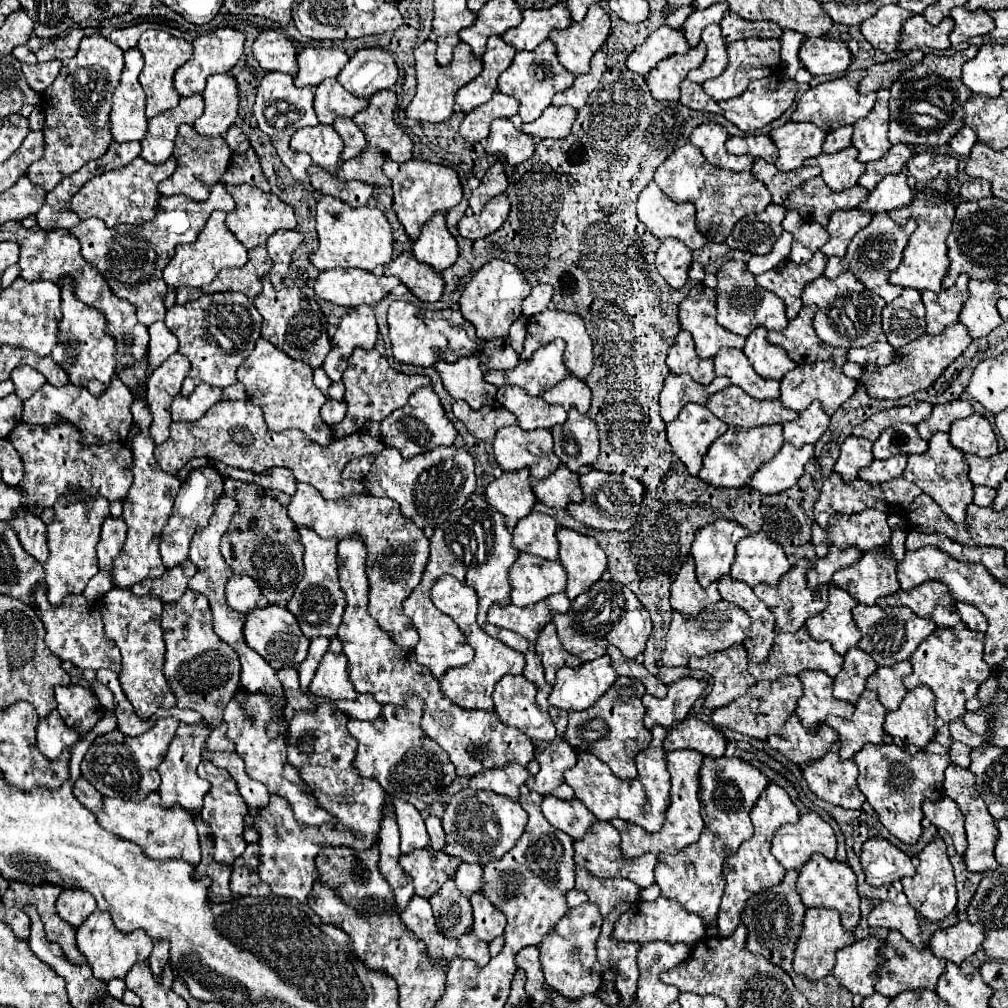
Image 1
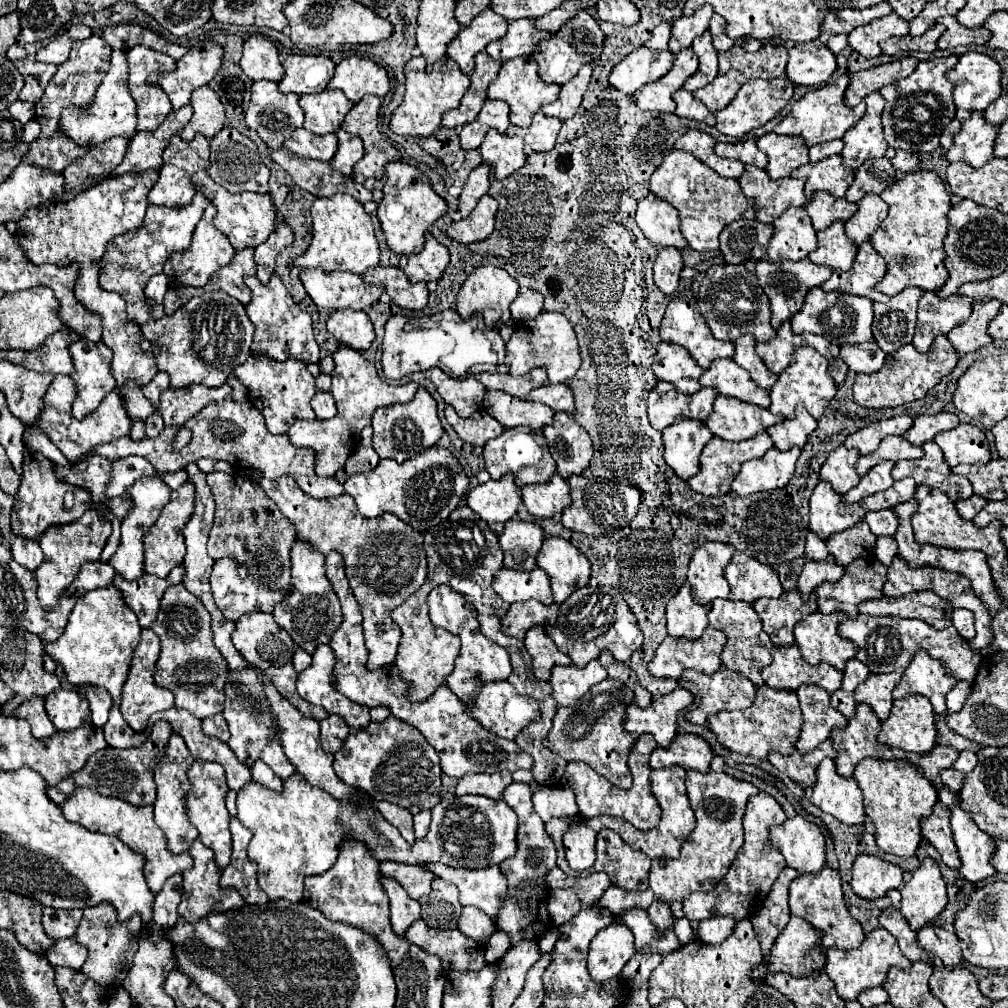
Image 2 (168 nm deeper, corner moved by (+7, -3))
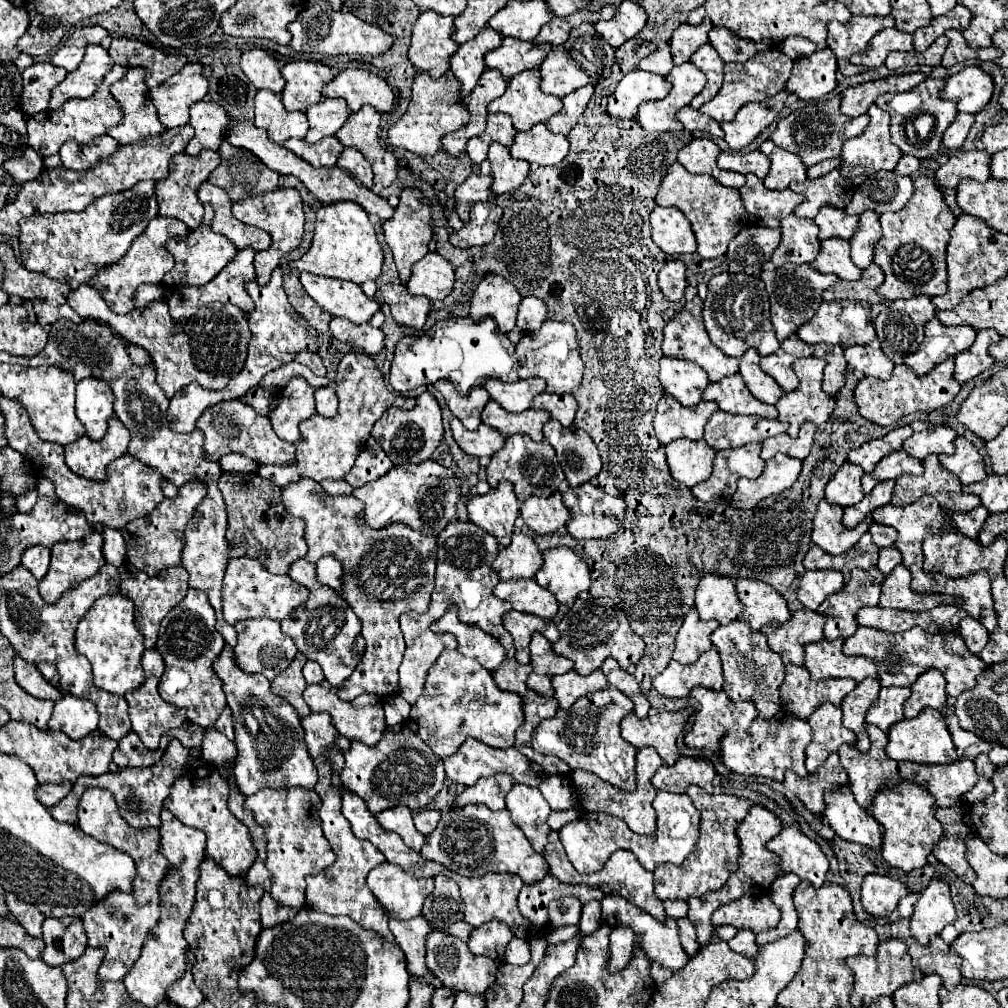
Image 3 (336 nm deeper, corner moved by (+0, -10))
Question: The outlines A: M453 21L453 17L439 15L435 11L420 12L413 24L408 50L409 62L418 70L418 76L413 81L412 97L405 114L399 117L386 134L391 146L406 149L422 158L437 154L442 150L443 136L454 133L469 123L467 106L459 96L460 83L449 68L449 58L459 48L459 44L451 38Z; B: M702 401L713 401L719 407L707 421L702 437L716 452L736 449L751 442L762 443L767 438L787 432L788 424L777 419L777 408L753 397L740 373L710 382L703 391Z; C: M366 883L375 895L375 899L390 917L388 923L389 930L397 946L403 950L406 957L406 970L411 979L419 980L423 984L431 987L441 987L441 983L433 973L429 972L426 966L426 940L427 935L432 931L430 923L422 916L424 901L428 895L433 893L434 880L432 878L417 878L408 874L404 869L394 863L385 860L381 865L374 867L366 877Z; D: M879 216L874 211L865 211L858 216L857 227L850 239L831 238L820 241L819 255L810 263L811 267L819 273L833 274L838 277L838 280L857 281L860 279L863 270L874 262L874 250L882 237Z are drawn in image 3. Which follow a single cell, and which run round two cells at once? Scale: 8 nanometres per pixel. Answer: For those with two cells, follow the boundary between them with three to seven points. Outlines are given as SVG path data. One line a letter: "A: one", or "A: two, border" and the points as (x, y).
A: two, border (450, 70), (439, 78), (432, 78), (424, 71), (418, 72)
B: two, border (719, 410), (725, 410), (733, 414), (751, 414), (776, 419)
C: two, border (421, 915), (419, 914), (408, 919), (390, 919)
D: two, border (848, 239), (850, 258), (862, 270)

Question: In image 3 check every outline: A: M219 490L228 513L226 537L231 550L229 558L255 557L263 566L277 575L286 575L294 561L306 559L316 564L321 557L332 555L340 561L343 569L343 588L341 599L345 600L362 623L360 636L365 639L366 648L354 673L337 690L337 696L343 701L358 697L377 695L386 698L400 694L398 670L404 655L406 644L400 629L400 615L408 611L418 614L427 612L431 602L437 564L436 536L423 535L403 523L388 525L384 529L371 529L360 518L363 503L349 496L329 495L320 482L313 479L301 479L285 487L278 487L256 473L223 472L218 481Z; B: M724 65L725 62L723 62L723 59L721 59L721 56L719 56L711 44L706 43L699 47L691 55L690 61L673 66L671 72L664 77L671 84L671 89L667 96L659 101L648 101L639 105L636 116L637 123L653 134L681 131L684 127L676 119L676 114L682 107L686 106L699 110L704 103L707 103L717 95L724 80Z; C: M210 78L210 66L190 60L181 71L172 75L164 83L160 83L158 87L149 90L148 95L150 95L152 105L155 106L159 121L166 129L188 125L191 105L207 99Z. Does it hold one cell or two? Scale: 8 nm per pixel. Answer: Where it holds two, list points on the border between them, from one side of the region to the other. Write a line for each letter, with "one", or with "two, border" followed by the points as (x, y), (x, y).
A: two, border (282, 488), (281, 497), (283, 505), (305, 524), (303, 538), (307, 550), (304, 557)
B: two, border (690, 60), (705, 76), (704, 85), (690, 101), (690, 105)
C: one

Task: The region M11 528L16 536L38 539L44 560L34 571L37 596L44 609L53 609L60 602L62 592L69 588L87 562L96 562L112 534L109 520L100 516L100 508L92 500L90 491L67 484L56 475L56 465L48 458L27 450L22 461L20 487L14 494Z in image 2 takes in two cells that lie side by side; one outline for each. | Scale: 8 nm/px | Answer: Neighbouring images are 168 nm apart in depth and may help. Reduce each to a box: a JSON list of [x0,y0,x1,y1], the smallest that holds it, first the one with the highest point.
[[11,451,97,539],[34,506,111,609]]

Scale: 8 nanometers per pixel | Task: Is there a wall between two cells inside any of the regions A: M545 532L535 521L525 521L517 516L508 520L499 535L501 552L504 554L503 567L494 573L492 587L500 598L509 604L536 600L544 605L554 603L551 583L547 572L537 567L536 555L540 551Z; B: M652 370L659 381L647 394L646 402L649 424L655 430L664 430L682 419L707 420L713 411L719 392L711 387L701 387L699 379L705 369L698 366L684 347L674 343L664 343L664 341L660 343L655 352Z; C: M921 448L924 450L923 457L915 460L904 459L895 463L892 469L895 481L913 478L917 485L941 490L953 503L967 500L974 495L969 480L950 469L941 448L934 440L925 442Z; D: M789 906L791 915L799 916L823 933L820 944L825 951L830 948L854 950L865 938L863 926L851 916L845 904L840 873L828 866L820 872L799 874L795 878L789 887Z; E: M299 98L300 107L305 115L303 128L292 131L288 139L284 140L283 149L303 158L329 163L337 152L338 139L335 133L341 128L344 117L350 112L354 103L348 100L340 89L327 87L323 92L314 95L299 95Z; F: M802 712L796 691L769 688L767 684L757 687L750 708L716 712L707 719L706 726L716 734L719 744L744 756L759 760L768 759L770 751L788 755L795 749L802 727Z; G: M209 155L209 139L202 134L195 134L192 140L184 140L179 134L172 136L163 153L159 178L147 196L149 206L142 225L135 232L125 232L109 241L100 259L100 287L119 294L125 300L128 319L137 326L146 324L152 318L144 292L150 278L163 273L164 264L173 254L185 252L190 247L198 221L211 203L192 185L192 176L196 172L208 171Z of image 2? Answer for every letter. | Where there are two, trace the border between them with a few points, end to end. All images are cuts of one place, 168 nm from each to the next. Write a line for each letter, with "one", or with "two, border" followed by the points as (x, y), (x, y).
A: two, border (503, 567), (511, 567), (517, 570), (529, 570), (537, 567)
B: two, border (659, 381), (663, 380), (671, 383), (679, 391), (685, 393), (692, 393), (700, 386)
C: one
D: one
E: two, border (303, 127), (318, 134), (334, 133)
F: one
G: two, border (197, 191), (186, 205), (149, 204)

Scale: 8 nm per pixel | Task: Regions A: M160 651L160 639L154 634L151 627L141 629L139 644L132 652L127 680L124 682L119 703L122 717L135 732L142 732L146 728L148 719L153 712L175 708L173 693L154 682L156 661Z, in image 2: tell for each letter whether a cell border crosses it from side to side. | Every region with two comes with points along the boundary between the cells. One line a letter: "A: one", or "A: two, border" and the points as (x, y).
A: one

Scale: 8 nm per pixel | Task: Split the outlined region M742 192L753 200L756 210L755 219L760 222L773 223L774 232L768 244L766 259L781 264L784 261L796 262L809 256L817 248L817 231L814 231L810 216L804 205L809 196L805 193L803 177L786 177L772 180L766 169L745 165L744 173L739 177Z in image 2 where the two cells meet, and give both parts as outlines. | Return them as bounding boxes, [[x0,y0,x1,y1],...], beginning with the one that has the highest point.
[[739,165,809,223],[766,207,817,264]]

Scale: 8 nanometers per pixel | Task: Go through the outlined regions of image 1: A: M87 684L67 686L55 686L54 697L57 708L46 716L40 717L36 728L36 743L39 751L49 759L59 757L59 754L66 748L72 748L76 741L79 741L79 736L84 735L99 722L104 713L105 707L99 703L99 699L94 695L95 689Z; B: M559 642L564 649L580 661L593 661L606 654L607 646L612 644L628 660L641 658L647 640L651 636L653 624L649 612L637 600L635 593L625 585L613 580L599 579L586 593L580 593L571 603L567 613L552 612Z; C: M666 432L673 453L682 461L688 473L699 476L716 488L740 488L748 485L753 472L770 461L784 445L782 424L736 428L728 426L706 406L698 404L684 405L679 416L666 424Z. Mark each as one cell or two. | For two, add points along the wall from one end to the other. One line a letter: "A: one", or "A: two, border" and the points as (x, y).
A: two, border (56, 709), (61, 720), (80, 735)
B: one
C: two, border (728, 426), (726, 431), (704, 453), (698, 475)

